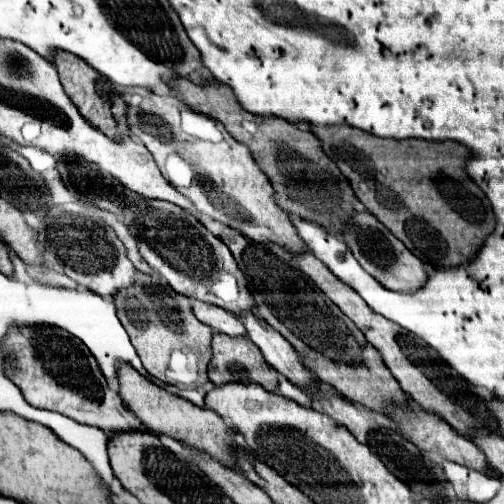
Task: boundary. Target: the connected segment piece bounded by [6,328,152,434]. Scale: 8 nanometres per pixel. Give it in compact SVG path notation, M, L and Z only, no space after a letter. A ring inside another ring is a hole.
M18 328L18 332L10 332L10 336L6 336L6 344L10 344L10 352L14 352L8 374L18 388L22 388L22 394L32 406L60 412L108 434L152 432L126 406L122 406L122 398L118 392L110 390L94 356L80 340L74 340L58 328Z

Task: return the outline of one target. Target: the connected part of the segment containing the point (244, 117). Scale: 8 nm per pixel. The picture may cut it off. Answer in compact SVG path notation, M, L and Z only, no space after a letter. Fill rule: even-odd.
M178 78L174 86L174 94L182 102L190 104L190 108L200 114L222 120L222 124L226 124L226 130L250 148L252 156L258 160L258 166L270 176L276 200L282 210L302 220L316 222L322 228L334 228L338 232L346 222L350 222L348 212L356 212L358 200L346 176L338 170L334 160L324 154L320 140L310 130L300 130L298 126L276 116L262 118L246 112L236 100L234 92L228 86L218 86L216 82L198 86L186 78Z

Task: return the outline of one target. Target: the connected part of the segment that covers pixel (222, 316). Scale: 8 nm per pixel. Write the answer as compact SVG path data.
M194 300L192 308L194 308L196 318L200 322L204 322L206 326L210 326L214 332L222 332L228 336L246 336L246 328L234 314L230 314L218 306L200 302L200 300Z

